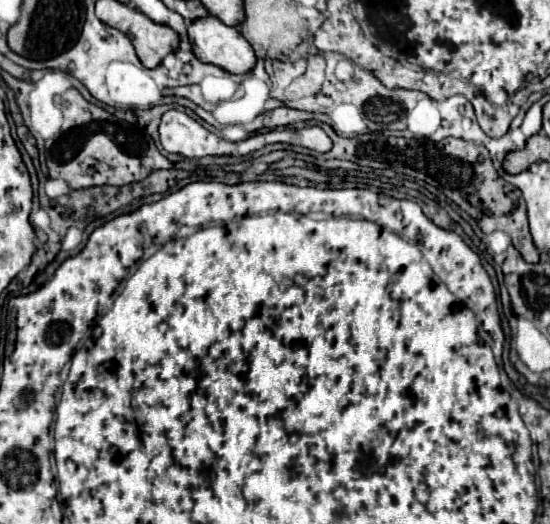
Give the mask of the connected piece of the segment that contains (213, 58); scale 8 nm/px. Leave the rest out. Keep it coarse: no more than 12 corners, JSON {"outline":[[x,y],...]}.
{"outline":[[216,16],[190,24],[200,62],[230,74],[256,64],[236,28]]}

